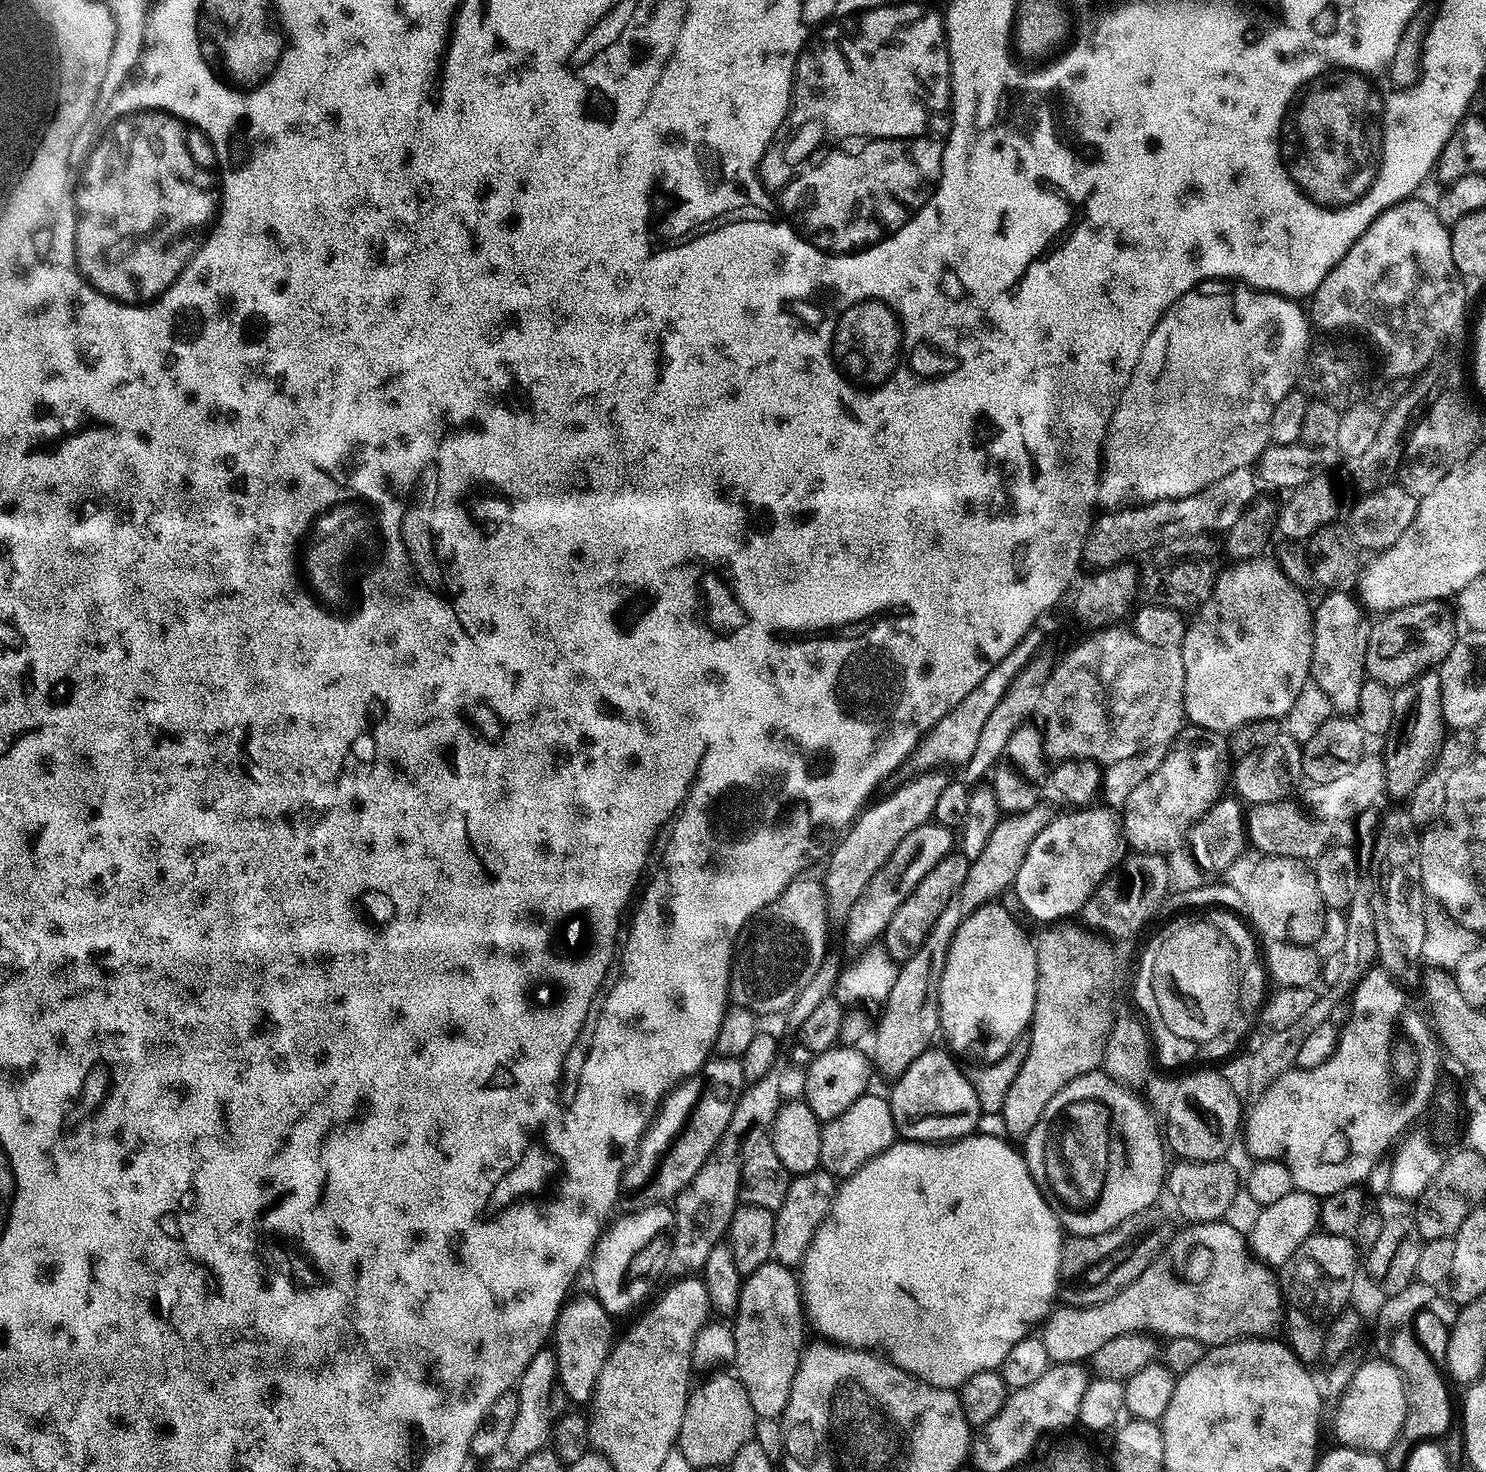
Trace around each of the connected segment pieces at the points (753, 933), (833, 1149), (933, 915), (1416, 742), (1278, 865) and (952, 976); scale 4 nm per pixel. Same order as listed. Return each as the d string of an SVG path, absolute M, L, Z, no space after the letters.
M797 878L782 894L760 911L744 929L732 958L732 972L728 976L728 994L737 1008L745 1008L757 1014L763 1012L783 1013L801 993L810 978L818 973L823 958L830 951L828 945L827 893L819 879Z
M865 1094L854 1102L854 1106L846 1106L838 1118L827 1121L821 1127L822 1154L820 1168L837 1178L847 1178L855 1174L859 1168L866 1166L876 1156L886 1151L891 1144L897 1143L898 1133L892 1117L892 1105L880 1096Z
M953 850L914 886L913 892L895 911L884 930L882 947L889 959L893 962L903 962L911 958L918 946L922 946L926 934L930 934L930 926L934 926L934 922L938 922L938 914L946 910L946 902L950 902L950 898L958 894L958 886L966 882L969 863L963 852Z
M1427 670L1420 673L1410 684L1404 684L1392 693L1394 702L1394 722L1390 726L1386 737L1382 758L1388 770L1387 795L1407 798L1412 795L1414 786L1429 771L1428 764L1437 759L1440 744L1446 735L1446 725L1440 699L1440 673L1436 670Z
M1281 856L1260 858L1248 876L1248 888L1245 887L1243 893L1248 907L1247 919L1252 919L1251 927L1261 937L1264 935L1265 941L1285 940L1312 946L1318 934L1322 934L1326 909L1322 894L1318 894L1315 871L1305 861Z
M1000 902L984 904L977 912L970 914L962 926L958 926L958 934L954 934L954 942L950 942L946 966L942 970L938 990L942 1040L944 1036L949 1044L947 1047L957 1057L965 1056L972 1060L968 1062L989 1064L1002 1058L1002 1054L1014 1046L1016 1039L1029 1031L1034 1014L1038 978L1036 946L1033 937L1024 933L1023 926L1002 905Z

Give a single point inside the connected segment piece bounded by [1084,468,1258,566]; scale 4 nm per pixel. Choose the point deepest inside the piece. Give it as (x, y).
(1120, 534)

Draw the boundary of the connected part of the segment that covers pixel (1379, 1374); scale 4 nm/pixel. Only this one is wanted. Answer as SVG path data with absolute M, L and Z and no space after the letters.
M1373 1358L1357 1367L1350 1386L1334 1410L1336 1436L1346 1448L1357 1448L1363 1452L1387 1453L1388 1447L1400 1436L1406 1418L1406 1390L1402 1374L1388 1360Z

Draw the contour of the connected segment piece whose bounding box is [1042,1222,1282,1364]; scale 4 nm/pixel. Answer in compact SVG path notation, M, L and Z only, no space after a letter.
M1226 1223L1192 1224L1185 1232L1177 1231L1164 1253L1106 1302L1085 1308L1053 1307L1042 1325L1049 1361L1079 1364L1110 1338L1131 1332L1198 1338L1206 1346L1271 1337L1282 1320L1277 1277L1270 1268L1251 1260L1242 1232L1240 1236L1234 1225Z

